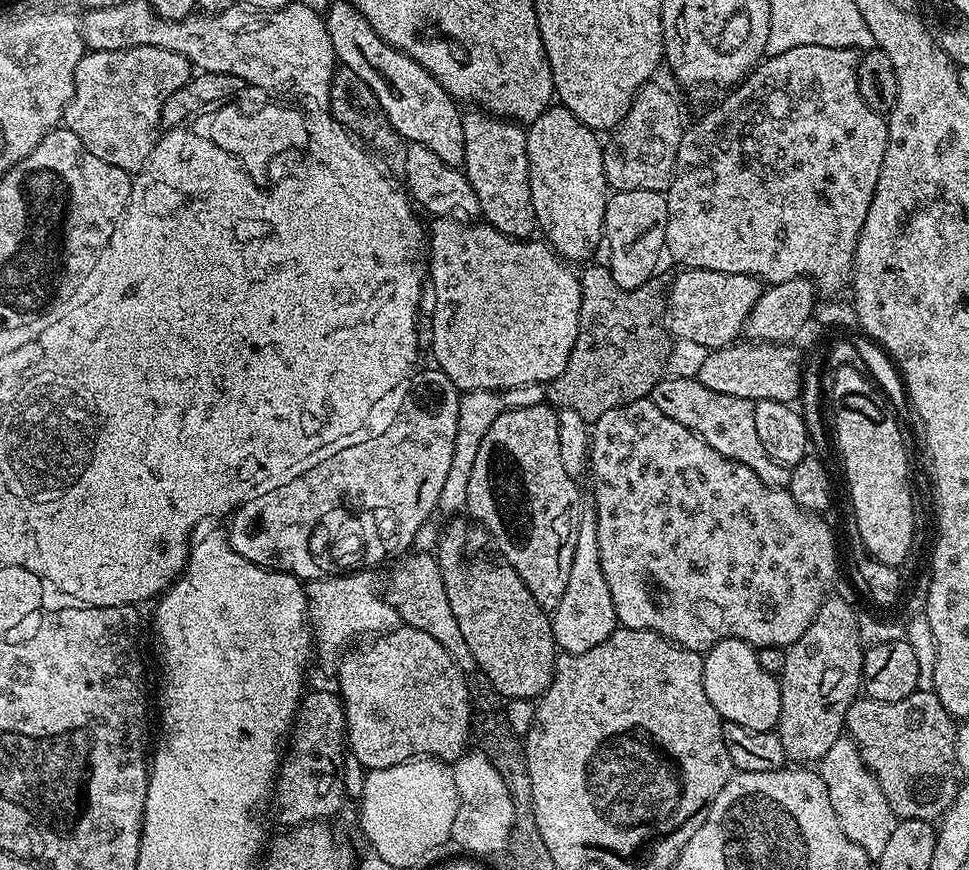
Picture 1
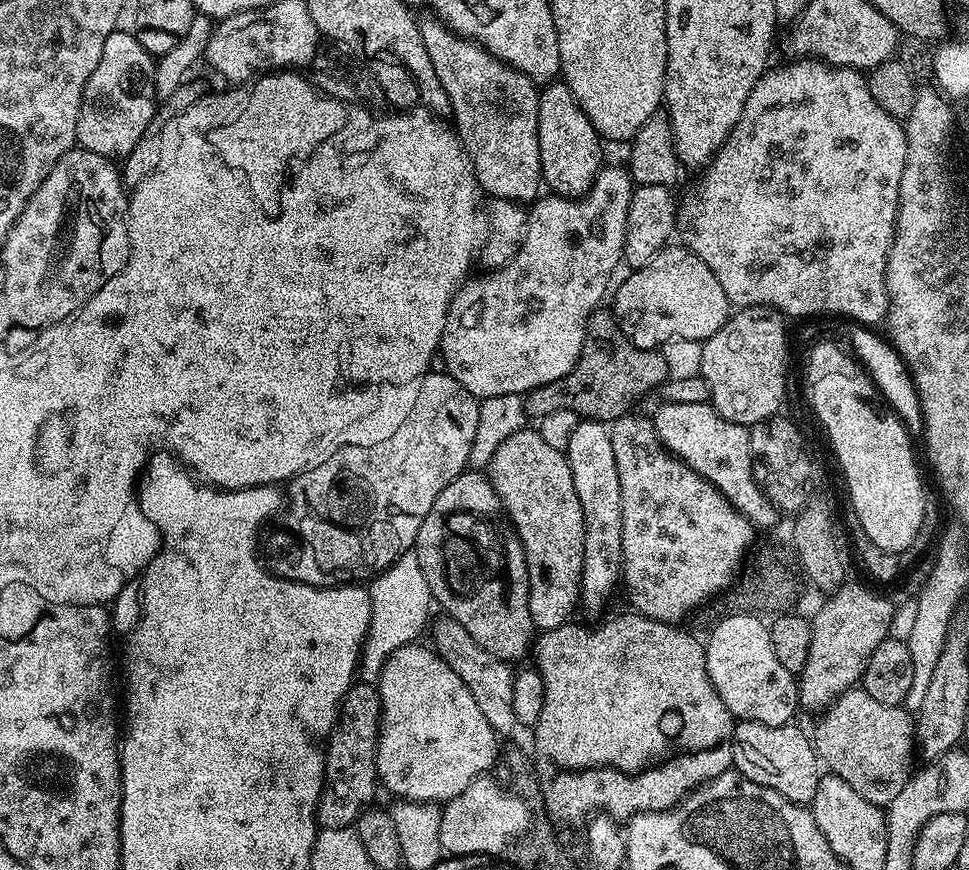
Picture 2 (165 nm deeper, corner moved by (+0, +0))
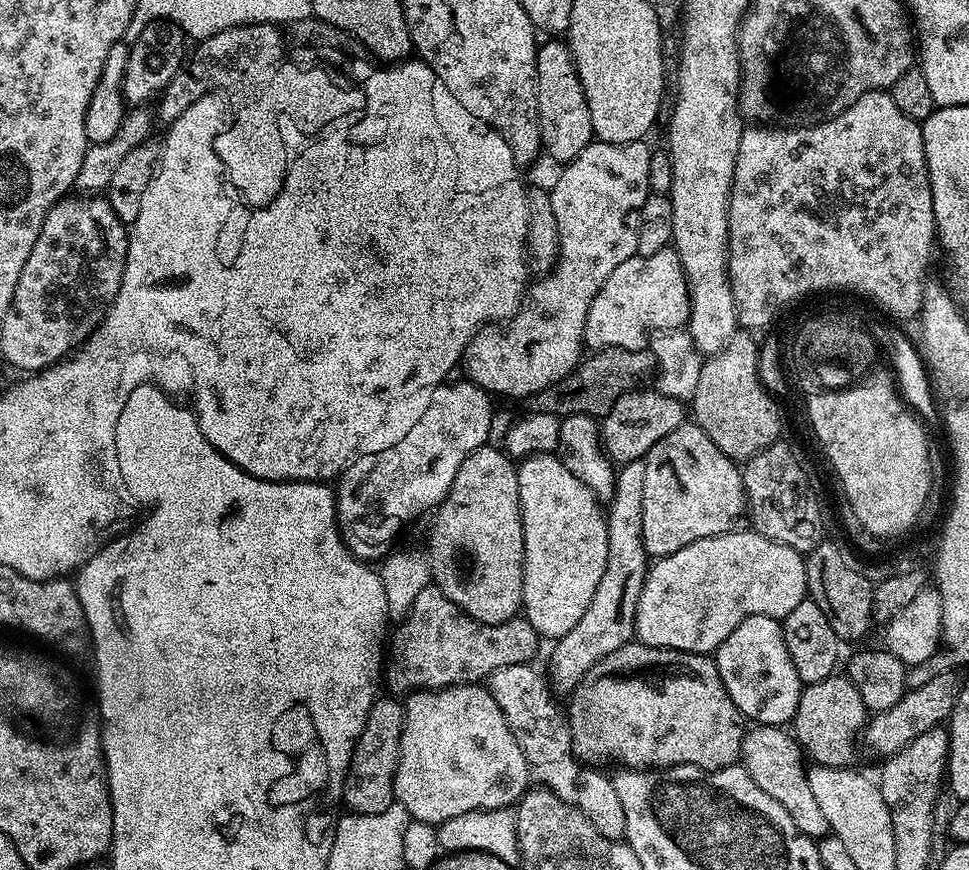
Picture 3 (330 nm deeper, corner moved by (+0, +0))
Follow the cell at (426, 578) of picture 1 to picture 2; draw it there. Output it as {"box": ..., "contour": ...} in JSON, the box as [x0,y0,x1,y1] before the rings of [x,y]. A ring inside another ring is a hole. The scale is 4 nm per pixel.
{"box":[431,615,518,737],"contour":[[[441,615],[441,620],[431,625],[432,630],[431,643],[434,645],[434,651],[437,656],[442,657],[446,666],[466,682],[466,690],[470,690],[474,702],[478,702],[478,710],[482,710],[482,718],[501,737],[508,736],[512,731],[518,728],[514,716],[514,668],[511,663],[494,658],[452,616]],[[436,643],[436,644],[435,644]]]}

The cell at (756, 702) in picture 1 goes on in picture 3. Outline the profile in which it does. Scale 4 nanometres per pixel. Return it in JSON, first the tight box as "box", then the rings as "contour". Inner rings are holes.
{"box":[714,616,802,726],"contour":[[[769,616],[746,618],[746,622],[742,622],[734,634],[730,634],[730,638],[716,649],[714,659],[726,686],[726,694],[730,694],[745,721],[777,726],[792,721],[798,710],[802,685],[798,670],[794,670],[794,662],[790,662],[790,654],[786,650],[781,621]]]}

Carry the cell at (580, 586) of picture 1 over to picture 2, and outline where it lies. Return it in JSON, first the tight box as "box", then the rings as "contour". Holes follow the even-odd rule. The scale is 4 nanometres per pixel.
{"box":[566,418,624,616],"contour":[[[581,418],[578,422],[578,426],[574,426],[574,434],[570,434],[570,442],[568,443],[566,449],[566,455],[568,457],[568,465],[570,466],[570,474],[574,478],[574,494],[578,494],[578,506],[582,506],[582,522],[584,523],[584,549],[582,550],[582,578],[580,579],[580,599],[578,601],[579,607],[581,609],[585,608],[586,611],[589,612],[590,615],[596,616],[600,611],[603,610],[604,607],[607,606],[608,603],[612,600],[612,595],[616,592],[616,584],[618,588],[618,583],[622,578],[622,565],[624,563],[624,559],[622,558],[622,489],[618,487],[618,465],[614,463],[614,445],[610,442],[610,428],[605,421],[602,420],[586,420]]]}

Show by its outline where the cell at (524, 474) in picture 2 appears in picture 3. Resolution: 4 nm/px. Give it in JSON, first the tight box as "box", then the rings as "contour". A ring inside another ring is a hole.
{"box":[516,453,606,638],"contour":[[[544,453],[525,457],[517,467],[516,477],[524,542],[522,612],[539,637],[559,638],[570,634],[578,618],[586,614],[586,606],[590,606],[590,598],[594,598],[594,590],[598,590],[602,570],[606,570],[606,512],[590,488],[584,482],[579,482],[570,470],[566,470],[566,466],[562,466],[559,455]]]}

